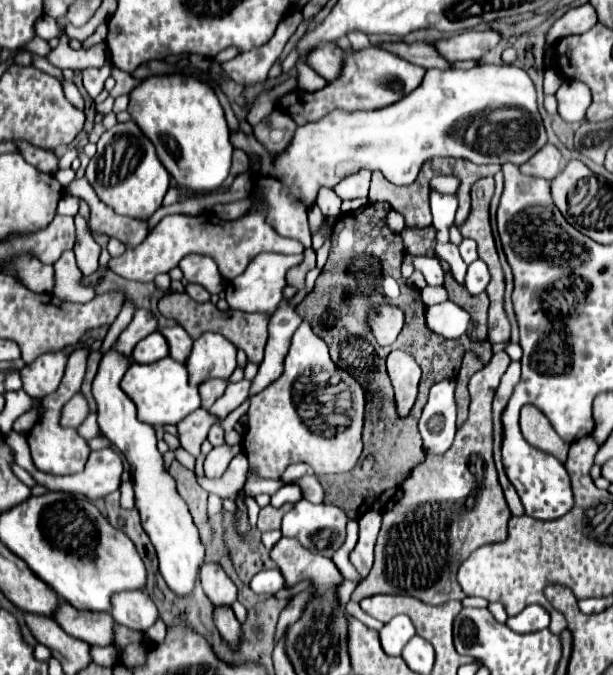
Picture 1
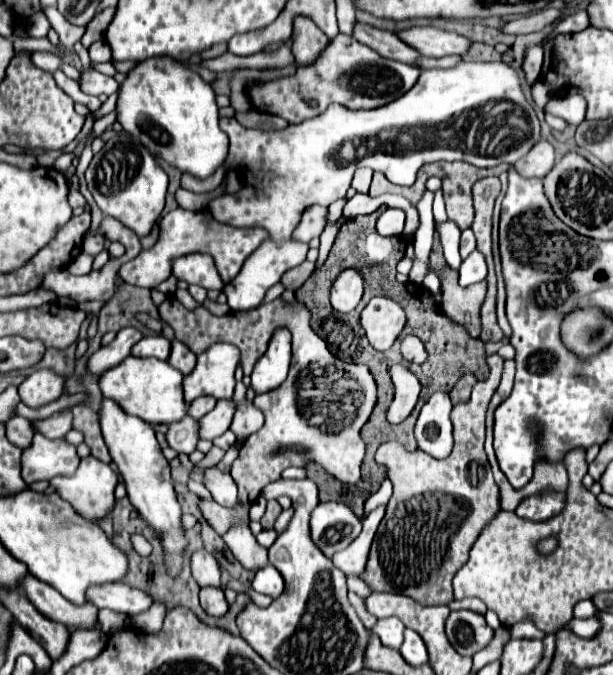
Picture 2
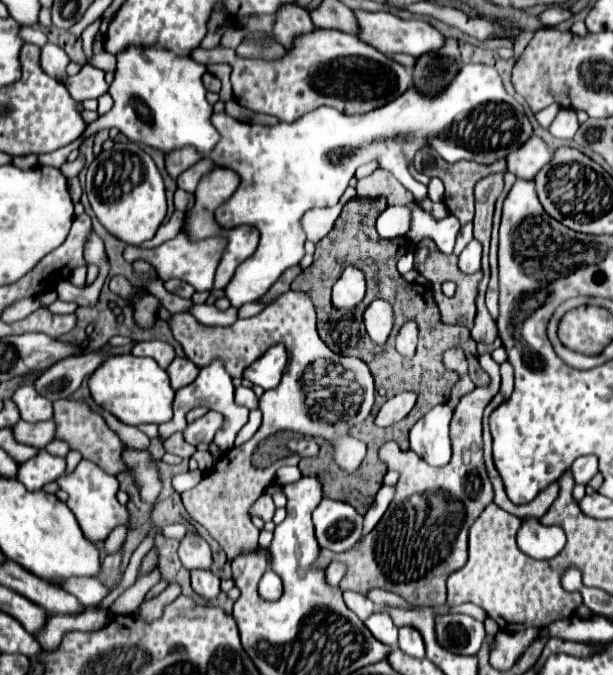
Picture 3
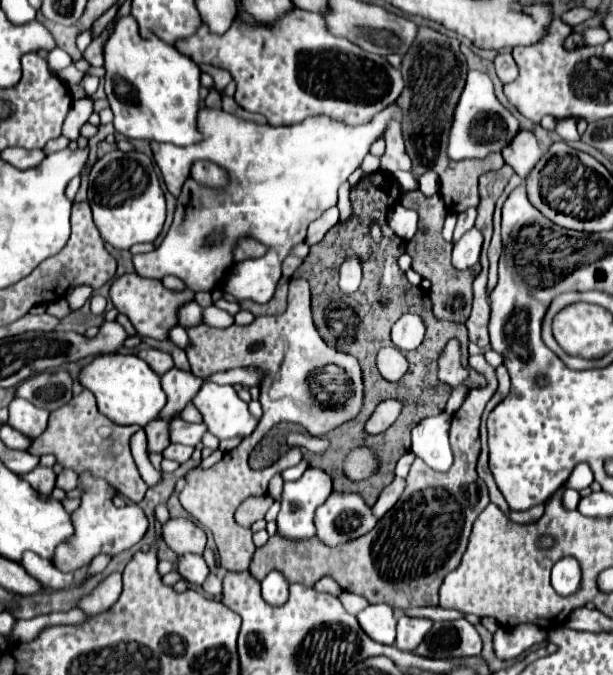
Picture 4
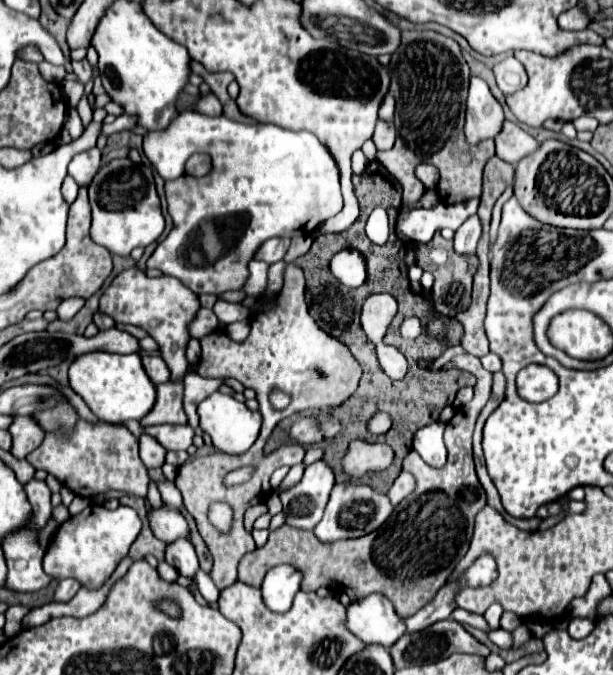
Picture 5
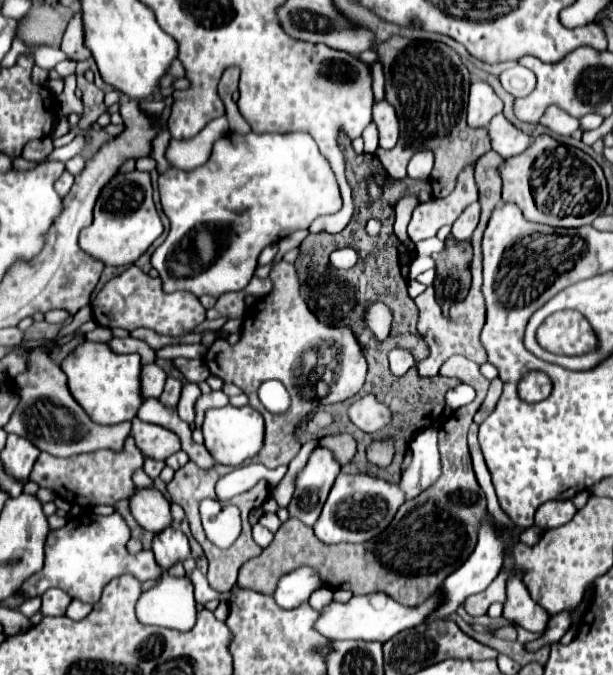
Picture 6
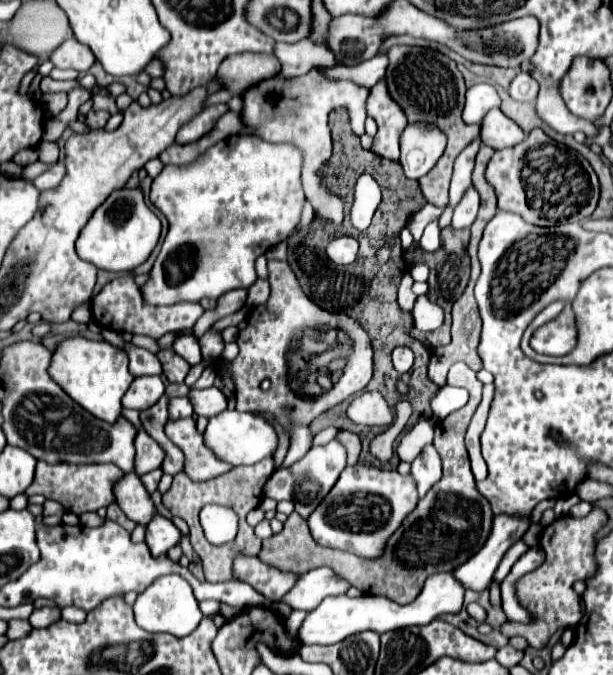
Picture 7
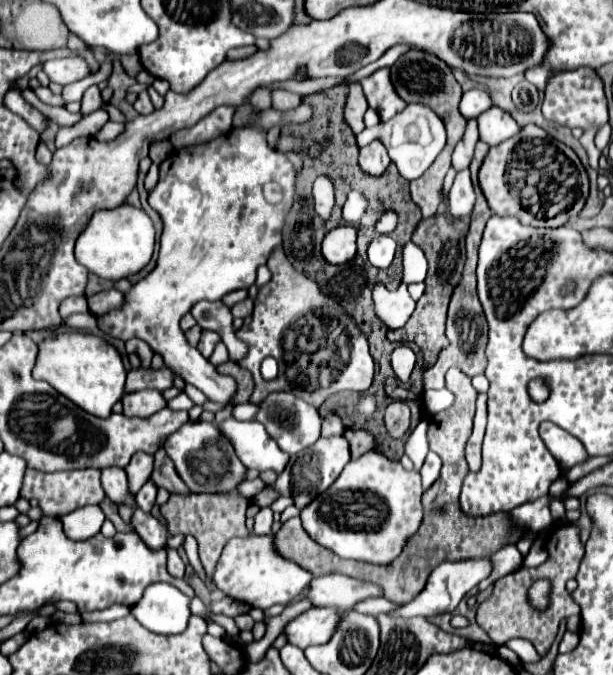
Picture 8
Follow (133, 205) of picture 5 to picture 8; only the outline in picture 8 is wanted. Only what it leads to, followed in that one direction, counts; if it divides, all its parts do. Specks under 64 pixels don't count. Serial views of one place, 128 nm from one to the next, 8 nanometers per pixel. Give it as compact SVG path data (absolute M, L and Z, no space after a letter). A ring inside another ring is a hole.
M122 204L112 210L98 210L76 240L76 260L104 280L122 280L140 272L152 258L154 226L144 210Z

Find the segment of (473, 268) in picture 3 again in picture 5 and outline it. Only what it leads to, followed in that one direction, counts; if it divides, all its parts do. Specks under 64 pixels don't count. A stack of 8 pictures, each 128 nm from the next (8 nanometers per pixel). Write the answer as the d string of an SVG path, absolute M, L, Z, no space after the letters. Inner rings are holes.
M478 214L470 216L454 234L454 250L458 254L474 254L480 234L482 234L482 228L480 228Z

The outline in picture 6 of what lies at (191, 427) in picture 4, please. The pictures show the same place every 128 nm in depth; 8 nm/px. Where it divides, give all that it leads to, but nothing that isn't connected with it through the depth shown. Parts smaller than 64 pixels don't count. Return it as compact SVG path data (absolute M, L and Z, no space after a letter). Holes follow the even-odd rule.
M140 418L132 420L132 438L136 440L142 456L150 460L166 460L180 450L180 440L174 436L174 432L156 424L142 422Z

